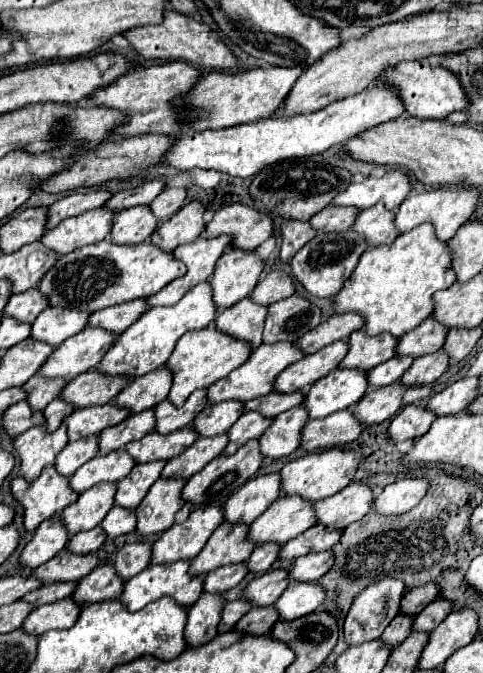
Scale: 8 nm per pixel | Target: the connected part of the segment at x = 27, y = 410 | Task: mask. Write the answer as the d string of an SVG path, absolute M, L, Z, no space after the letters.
M19 402L5 412L3 428L9 432L9 436L17 436L33 426L43 426L43 422L45 422L43 410L31 410L29 402Z

